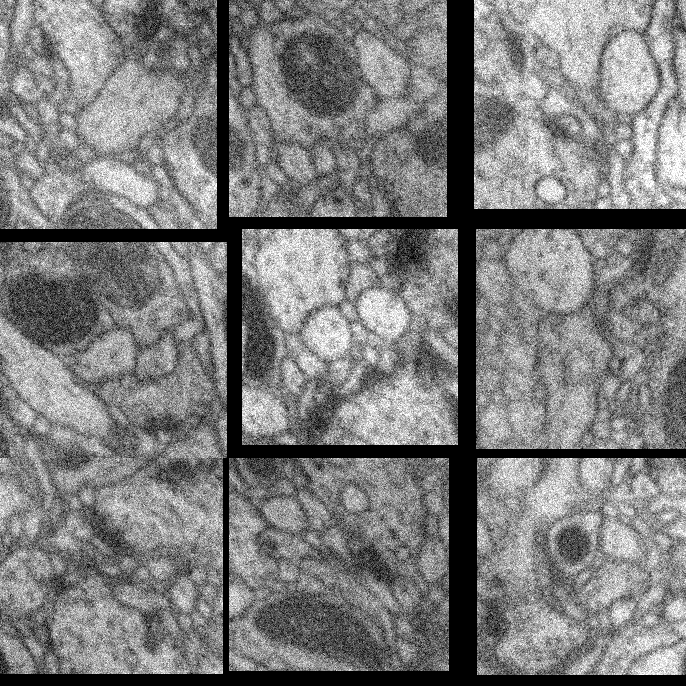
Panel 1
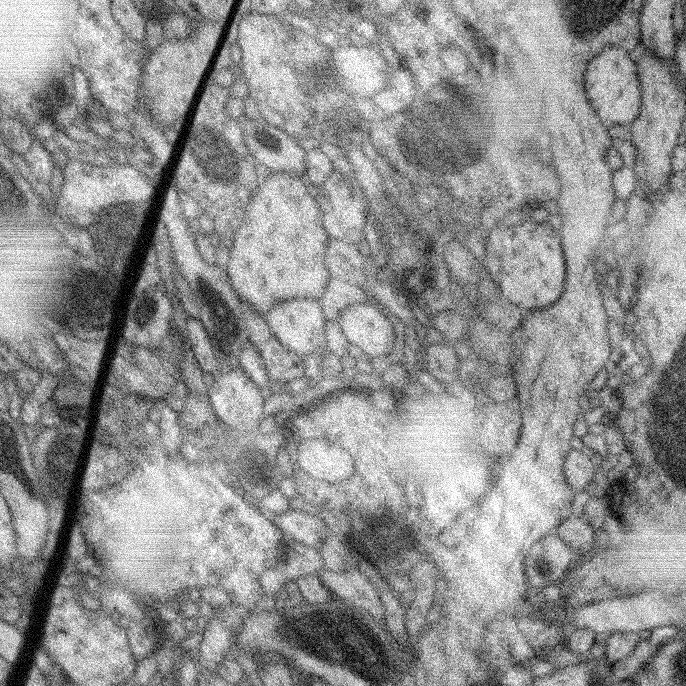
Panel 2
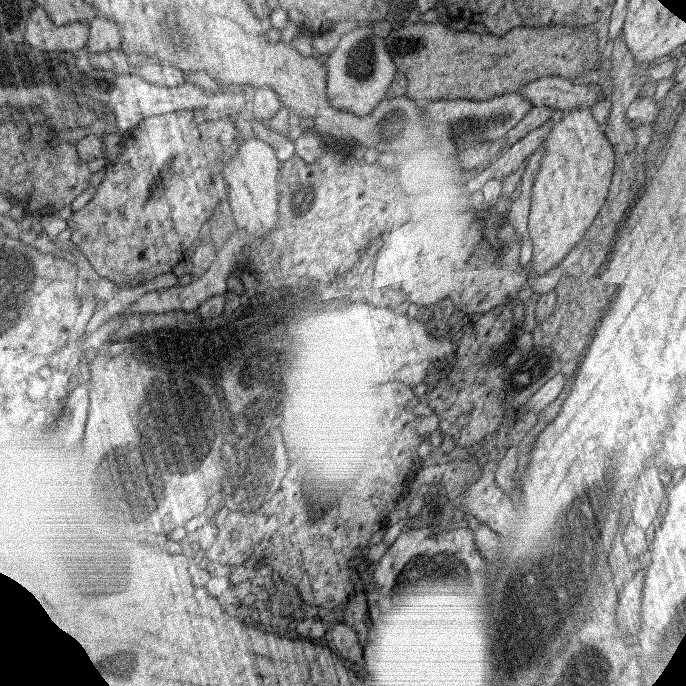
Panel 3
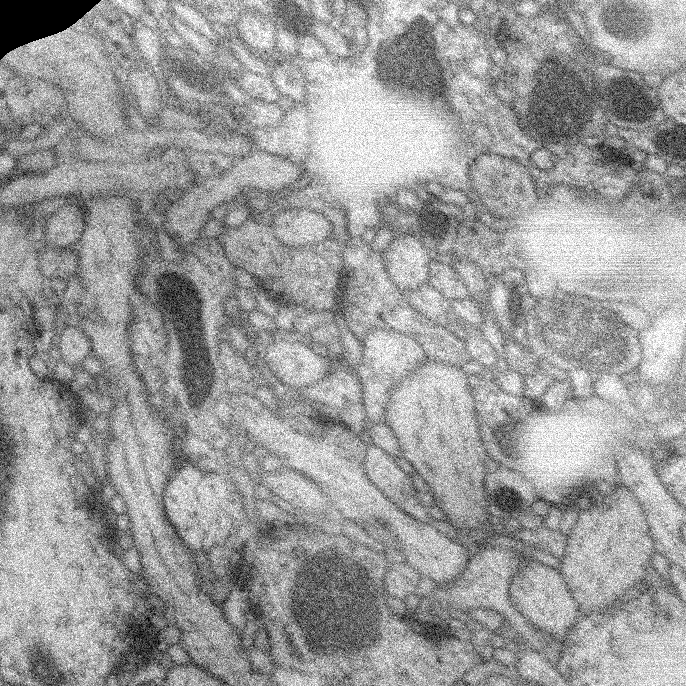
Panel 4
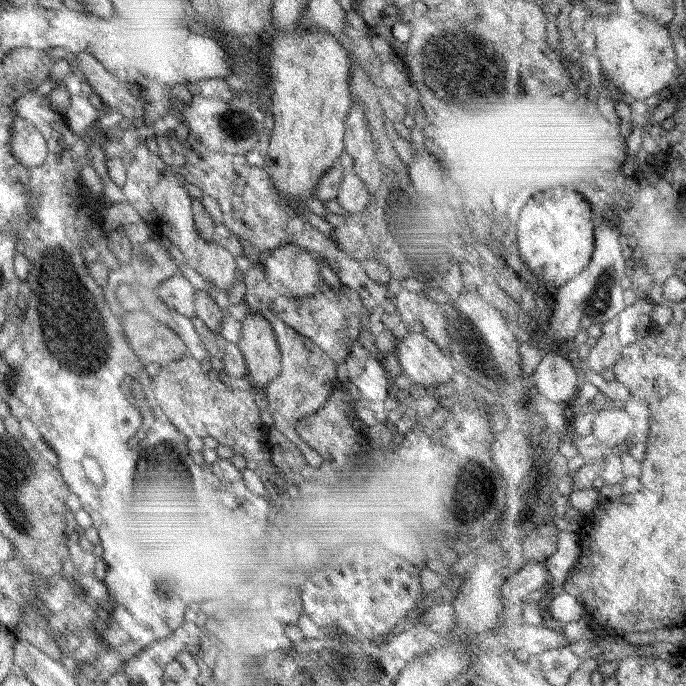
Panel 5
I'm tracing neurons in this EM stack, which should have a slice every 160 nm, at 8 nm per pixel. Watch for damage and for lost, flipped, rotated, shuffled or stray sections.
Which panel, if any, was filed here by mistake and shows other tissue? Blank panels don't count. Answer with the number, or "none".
3

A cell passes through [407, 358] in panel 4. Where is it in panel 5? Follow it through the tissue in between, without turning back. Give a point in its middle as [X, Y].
[291, 272]

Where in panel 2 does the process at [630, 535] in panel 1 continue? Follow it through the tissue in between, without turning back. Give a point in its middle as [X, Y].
[582, 538]

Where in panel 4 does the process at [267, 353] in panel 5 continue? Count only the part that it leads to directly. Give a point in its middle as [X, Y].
[407, 259]

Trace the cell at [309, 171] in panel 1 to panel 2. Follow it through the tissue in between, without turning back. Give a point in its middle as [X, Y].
[270, 146]

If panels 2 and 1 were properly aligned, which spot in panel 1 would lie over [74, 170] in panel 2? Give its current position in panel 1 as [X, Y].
[47, 164]

